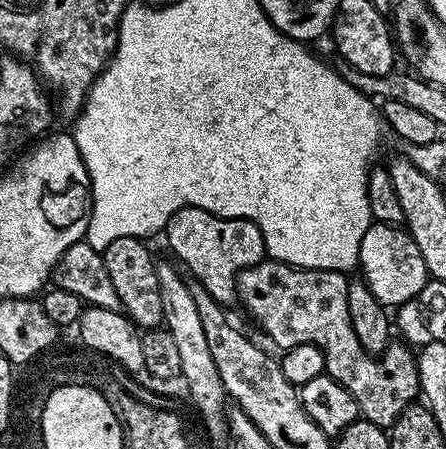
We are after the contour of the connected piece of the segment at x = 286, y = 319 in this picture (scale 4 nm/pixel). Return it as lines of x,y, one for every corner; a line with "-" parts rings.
262,260
237,275
237,296
240,305
249,309
250,316
265,329
266,336
275,345
281,346
282,351
291,349
295,344
312,342
319,347
325,357
325,373
355,396
360,417
376,426
391,428
401,413
418,401
421,381
417,379
417,359
414,351
405,344
390,344
380,356
365,351
355,337
355,328
351,328
346,285
346,275
339,270
304,270
301,266
288,266
286,262

